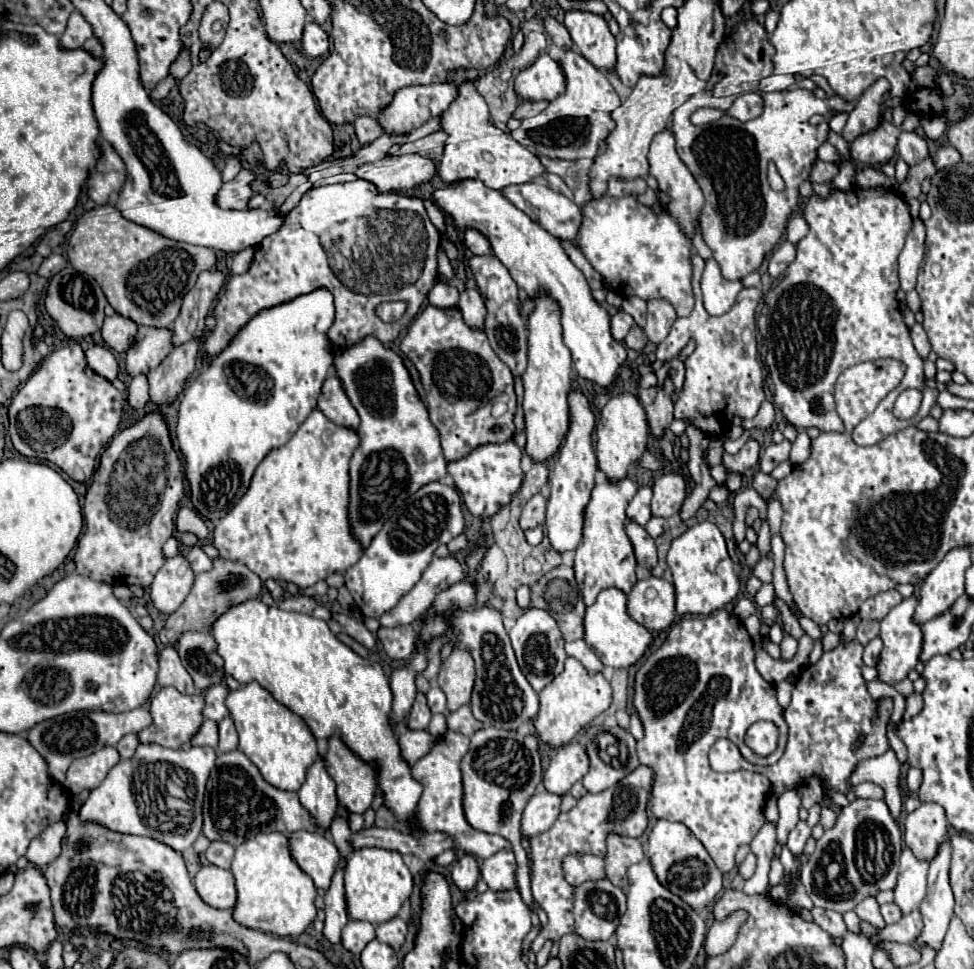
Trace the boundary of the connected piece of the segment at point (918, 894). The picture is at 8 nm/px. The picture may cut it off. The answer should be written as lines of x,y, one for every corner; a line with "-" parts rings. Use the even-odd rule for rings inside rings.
908,847
900,857
900,871
898,871
898,885
894,889
894,903
900,907
902,915
912,913
918,909
922,897
926,895
926,873
928,863
918,861

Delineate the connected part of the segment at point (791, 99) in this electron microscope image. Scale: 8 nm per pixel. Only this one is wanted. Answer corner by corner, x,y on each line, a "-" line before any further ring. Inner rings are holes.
792,89
792,91
778,91
778,93
760,93
764,99
764,113
752,121
738,121
732,119
730,115
724,115
722,119
706,125
706,127
696,127
690,121
690,115
696,109
702,107
712,107
712,109
730,109
730,105
734,103
734,95
730,97
714,97
712,91
702,91
692,95
684,105
680,105
674,113
672,113
672,131
676,135
676,145
678,145
678,155
682,157
682,161
686,163
686,167
692,171
694,179
698,181
698,185
704,191
706,203
704,209
700,213
700,227
702,227
702,237
706,241
706,245
712,249
714,259
718,261
720,269
722,269
722,277
728,281
740,281
742,277
746,277
748,273
758,271
758,267
762,265
764,257
768,251
772,251
772,247
780,241
780,237
786,231
786,223
788,217
792,215
792,211
798,205
798,185
802,181
806,181
810,177
810,169
812,163
816,161
816,151
818,147
826,141
830,127
828,121
834,117
834,111
838,113
850,113
856,105
856,101
846,101
840,95
832,95
826,99
816,99
812,95
812,91
808,89
-
812,115
824,115
824,123
820,123
818,127
812,127
808,123
808,119
-
774,161
780,177
786,183
786,189
776,193
772,191
770,183
768,183
768,163

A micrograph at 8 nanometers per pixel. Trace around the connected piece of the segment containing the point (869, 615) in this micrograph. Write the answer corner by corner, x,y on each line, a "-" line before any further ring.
890,589
886,593
878,593
876,597
870,597
866,599
862,605
860,605
860,611
858,615
862,619
884,619
888,615
890,609
894,609
898,603
902,601
902,595
896,591
896,589

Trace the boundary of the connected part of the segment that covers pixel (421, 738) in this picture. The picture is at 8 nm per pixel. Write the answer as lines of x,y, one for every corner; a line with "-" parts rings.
402,731
400,733
400,749
402,755
410,765
414,765
420,757
424,757
432,747
436,739
428,731

